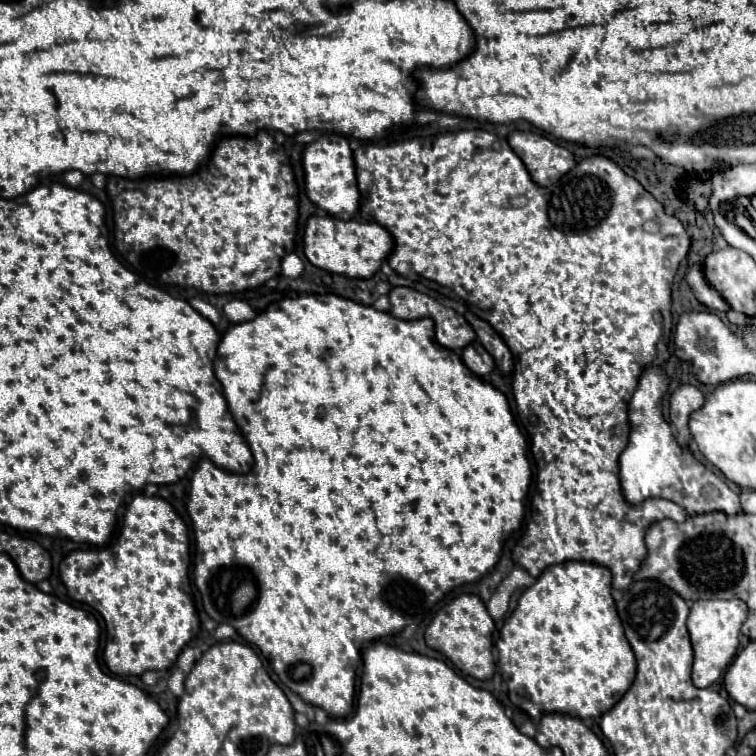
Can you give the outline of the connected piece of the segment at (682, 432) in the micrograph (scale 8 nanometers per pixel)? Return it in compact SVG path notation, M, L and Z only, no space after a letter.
M681 384L673 394L671 394L671 410L669 410L669 420L677 432L677 440L681 446L687 444L689 438L689 428L687 428L687 420L689 414L697 408L701 408L701 404L705 402L703 394L699 392L699 388L695 388L693 384Z

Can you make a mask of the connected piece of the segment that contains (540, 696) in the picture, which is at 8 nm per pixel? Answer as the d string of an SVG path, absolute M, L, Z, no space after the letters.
M563 562L543 570L537 582L523 592L515 612L505 620L495 646L499 672L507 682L509 698L529 718L551 712L581 720L601 716L623 698L635 678L635 654L623 634L611 598L611 572L591 562Z

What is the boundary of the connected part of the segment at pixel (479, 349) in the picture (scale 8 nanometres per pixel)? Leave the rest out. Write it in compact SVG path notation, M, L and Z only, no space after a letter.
M479 340L471 342L469 346L465 346L465 350L461 352L461 358L467 364L467 368L477 376L485 376L495 368L493 356L481 346Z

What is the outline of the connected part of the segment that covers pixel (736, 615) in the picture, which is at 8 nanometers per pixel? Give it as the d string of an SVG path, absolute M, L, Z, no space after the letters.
M739 598L731 600L697 600L691 606L687 628L695 652L695 662L693 662L693 684L697 688L707 688L711 686L731 664L737 648L739 648L739 634L741 634L741 624L745 622L747 616L747 606Z

